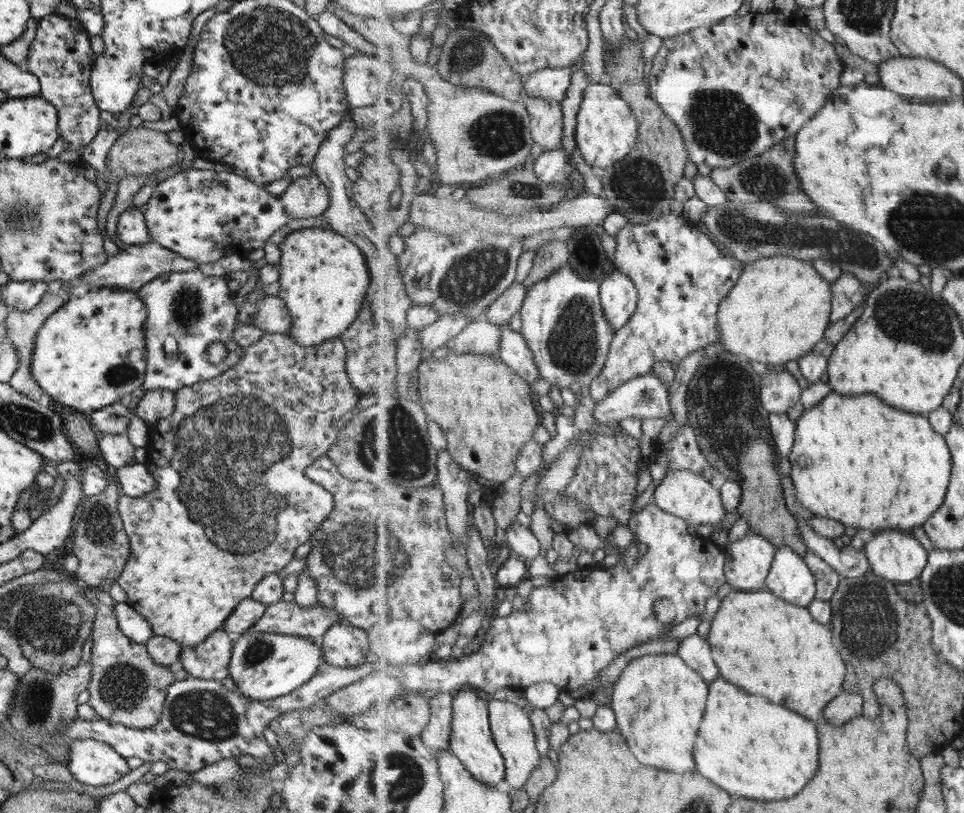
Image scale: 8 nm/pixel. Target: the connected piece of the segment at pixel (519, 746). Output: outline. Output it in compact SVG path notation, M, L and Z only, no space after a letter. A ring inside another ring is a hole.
M500 695L488 702L492 733L505 759L506 782L513 789L526 789L529 777L540 766L542 757L535 746L535 732L529 718L529 710L525 707L508 702Z

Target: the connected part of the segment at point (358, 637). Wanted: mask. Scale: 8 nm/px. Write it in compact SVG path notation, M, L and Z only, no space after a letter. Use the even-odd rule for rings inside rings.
M346 622L331 623L319 640L322 660L336 667L353 668L368 661L366 631Z

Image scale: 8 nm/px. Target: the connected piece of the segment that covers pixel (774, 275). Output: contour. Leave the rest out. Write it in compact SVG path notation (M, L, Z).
M785 255L760 258L744 265L744 272L736 286L721 302L718 314L722 330L721 342L727 352L764 365L774 366L798 360L826 338L826 332L831 326L832 300L832 283L822 276L812 261Z

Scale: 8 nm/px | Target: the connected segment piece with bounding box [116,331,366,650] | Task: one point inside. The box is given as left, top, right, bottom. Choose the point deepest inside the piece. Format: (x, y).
(291, 399)

